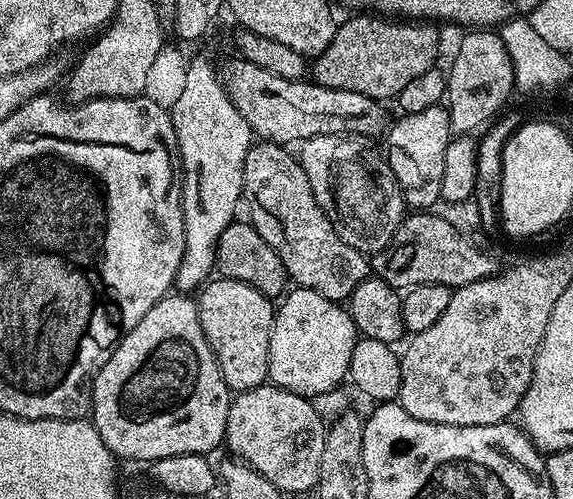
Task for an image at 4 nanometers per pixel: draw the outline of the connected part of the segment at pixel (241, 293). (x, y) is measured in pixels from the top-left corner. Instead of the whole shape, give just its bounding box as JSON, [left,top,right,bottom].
[196,276,274,391]

